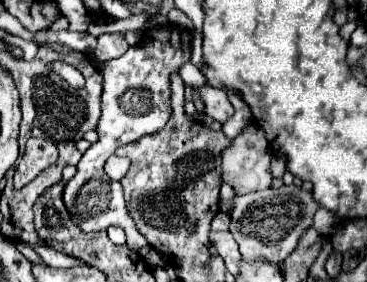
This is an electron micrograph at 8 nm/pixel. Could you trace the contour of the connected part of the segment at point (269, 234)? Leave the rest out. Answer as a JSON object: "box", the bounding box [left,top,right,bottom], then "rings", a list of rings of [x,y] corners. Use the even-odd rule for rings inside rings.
{"box":[231,185,319,261],"rings":[[[297,185],[241,195],[235,201],[235,215],[231,213],[231,233],[239,243],[241,255],[247,259],[267,257],[267,261],[283,261],[293,253],[299,237],[313,225],[317,209],[319,203],[313,199],[311,191],[299,191]]]}

